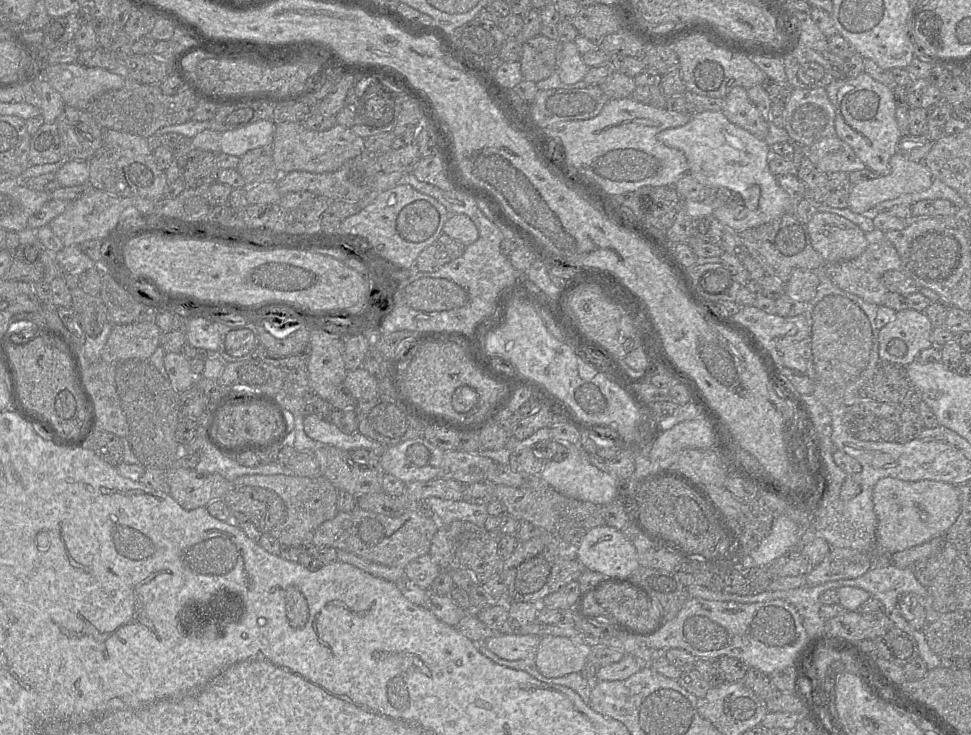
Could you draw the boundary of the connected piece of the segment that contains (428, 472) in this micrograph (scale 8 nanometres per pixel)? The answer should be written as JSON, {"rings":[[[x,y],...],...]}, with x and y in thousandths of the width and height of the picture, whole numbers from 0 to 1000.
{"rings":[[[428,595],[398,608],[391,616],[391,639],[417,659],[448,652],[457,614],[437,595]]]}

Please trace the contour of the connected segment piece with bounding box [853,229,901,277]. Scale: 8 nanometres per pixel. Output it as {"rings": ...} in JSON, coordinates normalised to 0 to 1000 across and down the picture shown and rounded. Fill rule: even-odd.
{"rings":[[[904,312],[892,317],[893,336],[878,358],[901,376],[908,377],[918,367],[927,367],[927,350],[911,316]]]}

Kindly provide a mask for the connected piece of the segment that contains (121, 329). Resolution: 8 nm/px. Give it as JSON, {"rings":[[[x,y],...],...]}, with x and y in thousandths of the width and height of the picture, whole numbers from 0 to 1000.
{"rings":[[[159,438],[117,442],[102,491],[122,495],[131,490],[151,490],[165,471],[166,456]]]}

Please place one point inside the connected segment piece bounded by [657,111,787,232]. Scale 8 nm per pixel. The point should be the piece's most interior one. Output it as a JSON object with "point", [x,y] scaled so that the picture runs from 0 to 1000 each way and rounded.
{"point":[742,210]}

